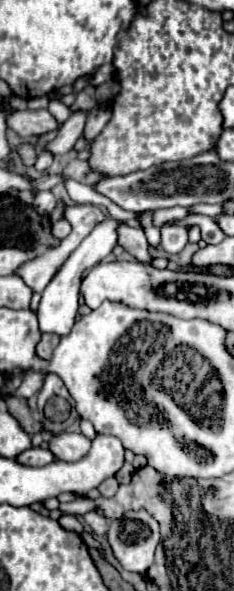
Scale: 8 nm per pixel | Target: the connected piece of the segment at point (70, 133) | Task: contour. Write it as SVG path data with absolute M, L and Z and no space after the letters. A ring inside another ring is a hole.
M75 111L55 133L55 139L51 143L47 143L47 149L53 155L63 155L67 151L73 149L73 145L77 143L79 137L83 137L83 129L85 129L85 121L87 121L87 111Z

